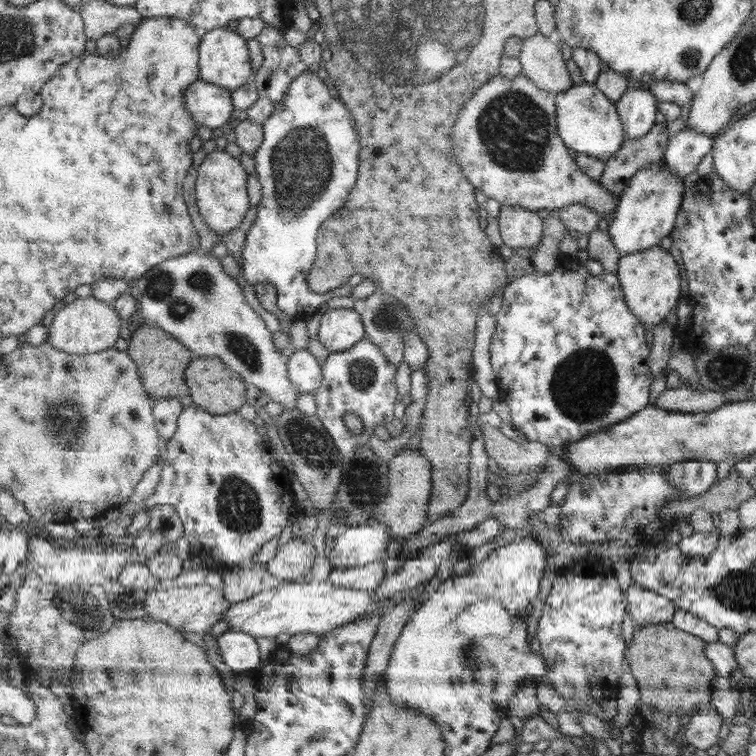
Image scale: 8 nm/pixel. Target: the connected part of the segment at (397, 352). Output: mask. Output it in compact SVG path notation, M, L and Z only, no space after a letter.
M380 289L364 299L354 298L353 302L353 308L364 321L367 337L380 346L380 349L387 354L388 359L395 366L399 366L401 362L404 362L405 336L415 328L414 318L408 313L408 308L392 294Z

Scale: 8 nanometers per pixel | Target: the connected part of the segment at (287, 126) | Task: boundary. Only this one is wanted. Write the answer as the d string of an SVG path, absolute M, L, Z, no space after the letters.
M315 69L301 74L291 86L283 100L283 106L273 111L273 116L264 124L264 141L257 149L257 177L262 186L262 200L257 205L257 218L247 231L247 242L243 251L241 271L248 284L270 282L276 288L277 306L295 318L306 321L317 313L319 306L337 296L350 296L353 286L349 283L325 294L317 294L306 281L318 253L317 237L325 222L345 206L359 174L359 136L355 120L349 108L339 98L329 94L329 88L319 79Z

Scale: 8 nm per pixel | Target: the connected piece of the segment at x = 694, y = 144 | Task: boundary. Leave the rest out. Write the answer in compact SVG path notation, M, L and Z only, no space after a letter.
M684 127L668 139L662 160L670 173L683 179L695 170L699 160L711 150L711 145L712 138Z

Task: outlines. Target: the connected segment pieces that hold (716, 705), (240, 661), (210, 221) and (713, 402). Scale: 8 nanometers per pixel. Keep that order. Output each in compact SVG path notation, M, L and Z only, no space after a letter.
M717 676L717 678L713 678L713 682L711 682L710 705L724 720L729 722L742 720L739 713L742 709L737 709L739 692L735 681Z
M229 630L217 638L225 664L235 672L259 670L263 666L259 644L253 635Z
M214 150L206 155L197 172L196 204L208 227L223 238L230 230L242 226L247 212L252 208L247 194L248 172L238 157L233 157L224 150Z
M687 387L665 388L659 394L654 406L676 413L711 412L725 402L723 394L709 389Z

